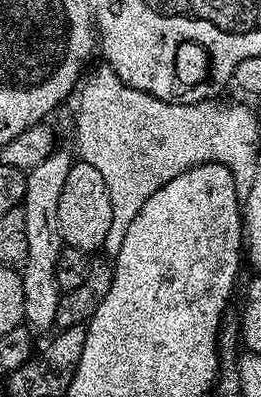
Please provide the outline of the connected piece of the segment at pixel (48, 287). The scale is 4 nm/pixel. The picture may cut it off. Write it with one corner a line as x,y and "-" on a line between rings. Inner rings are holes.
62,148
55,149
36,168
26,174
26,194
22,198
24,233
28,235
28,260
21,267
24,288
24,322
31,331
51,329
56,320
56,308
63,291
58,289
58,262
64,253
60,232
60,192
64,192
64,180
72,165
72,154

